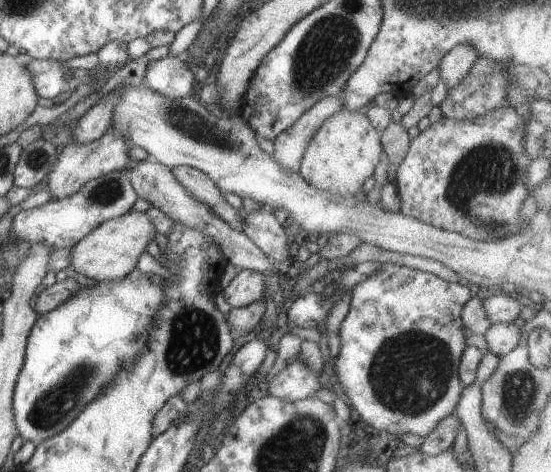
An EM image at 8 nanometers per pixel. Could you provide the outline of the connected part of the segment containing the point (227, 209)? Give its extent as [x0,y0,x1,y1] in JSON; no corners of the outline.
[171,166,242,229]

